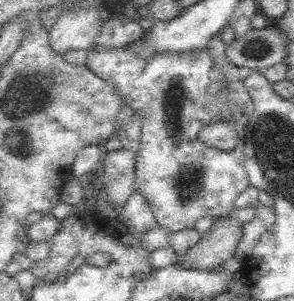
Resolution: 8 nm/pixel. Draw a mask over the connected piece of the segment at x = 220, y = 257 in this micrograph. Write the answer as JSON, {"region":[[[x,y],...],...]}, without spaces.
{"region":[[[232,216],[213,219],[211,228],[202,233],[194,247],[180,255],[178,264],[185,268],[214,270],[234,257],[235,249],[243,234],[243,223]]]}

